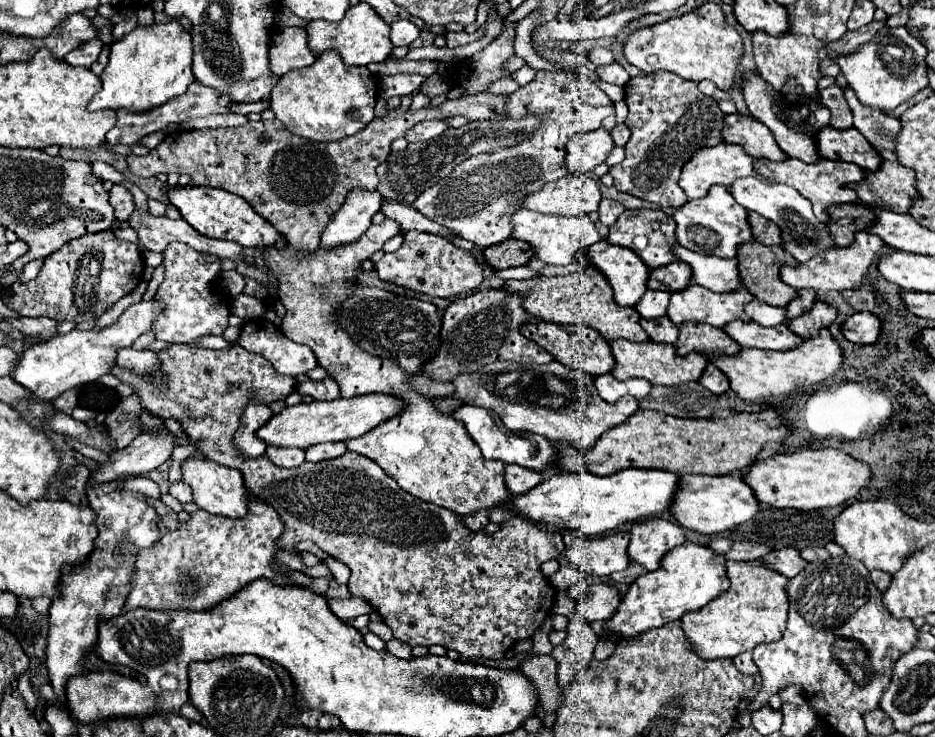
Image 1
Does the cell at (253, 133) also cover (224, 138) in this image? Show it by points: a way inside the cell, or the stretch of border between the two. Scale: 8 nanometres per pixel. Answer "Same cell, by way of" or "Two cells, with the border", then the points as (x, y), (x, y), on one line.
Same cell, by way of (244, 134)

